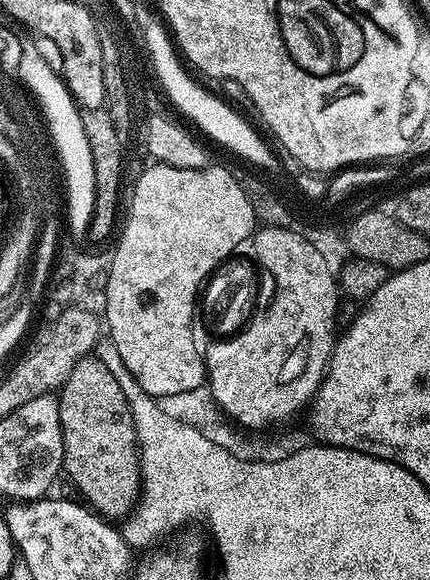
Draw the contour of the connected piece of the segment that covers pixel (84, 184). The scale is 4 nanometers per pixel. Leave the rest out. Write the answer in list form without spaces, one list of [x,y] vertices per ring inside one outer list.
[[[30,44],[33,51],[33,62],[22,70],[24,83],[33,87],[33,92],[41,95],[45,109],[42,111],[45,122],[48,124],[50,137],[54,141],[57,163],[63,183],[63,201],[65,211],[67,207],[67,225],[70,233],[77,239],[88,238],[88,228],[92,221],[94,205],[96,203],[95,167],[91,145],[84,129],[83,115],[78,104],[67,88],[58,70],[49,63],[45,53],[38,44]]]

